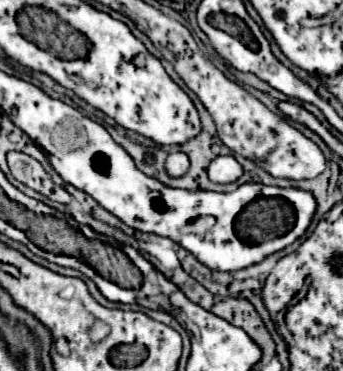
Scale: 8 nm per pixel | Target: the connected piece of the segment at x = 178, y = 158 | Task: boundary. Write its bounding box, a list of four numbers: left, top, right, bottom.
[166,153,188,177]

